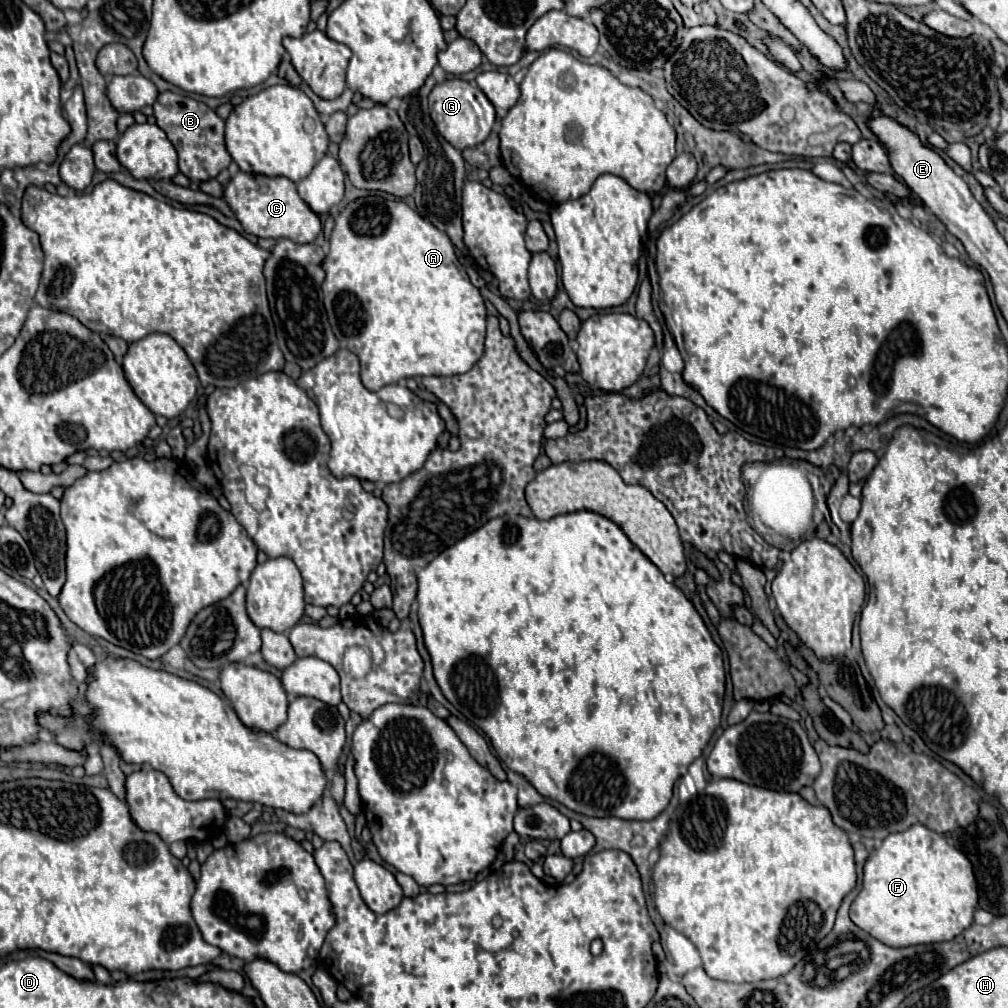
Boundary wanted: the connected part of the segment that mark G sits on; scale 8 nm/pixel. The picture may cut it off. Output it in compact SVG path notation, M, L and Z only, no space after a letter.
M448 79L440 85L436 85L430 91L430 117L438 129L438 133L456 149L476 147L482 143L492 131L494 125L494 105L488 101L488 97L472 83L462 79Z

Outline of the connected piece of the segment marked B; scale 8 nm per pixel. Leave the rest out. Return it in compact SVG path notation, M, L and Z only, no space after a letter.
M166 91L166 93L160 93L154 103L154 117L158 127L168 135L170 143L176 147L180 171L188 179L196 183L210 181L220 171L228 169L228 165L232 163L224 145L224 119L220 119L216 111L212 111L206 103L186 95Z

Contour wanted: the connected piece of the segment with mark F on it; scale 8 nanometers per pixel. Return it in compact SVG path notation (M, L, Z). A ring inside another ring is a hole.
M912 825L906 831L892 833L884 843L874 849L864 865L862 891L850 907L850 919L874 939L888 947L910 947L920 943L938 943L958 937L966 927L974 923L978 907L978 887L972 863L956 847L948 845L942 835L926 829L924 825Z

